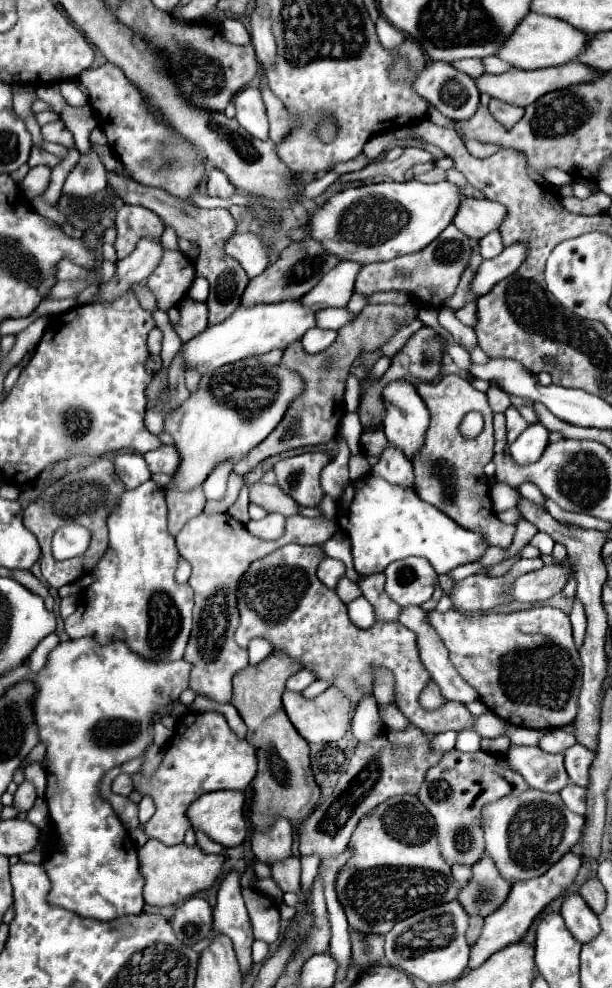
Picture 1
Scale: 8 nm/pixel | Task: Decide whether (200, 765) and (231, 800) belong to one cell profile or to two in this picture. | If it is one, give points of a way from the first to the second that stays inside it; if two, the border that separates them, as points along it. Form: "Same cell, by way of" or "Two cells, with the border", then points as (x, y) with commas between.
Two cells, with the border (191, 828), (186, 813), (188, 807), (198, 797), (201, 797), (206, 793), (211, 793), (212, 791), (232, 790), (246, 792)

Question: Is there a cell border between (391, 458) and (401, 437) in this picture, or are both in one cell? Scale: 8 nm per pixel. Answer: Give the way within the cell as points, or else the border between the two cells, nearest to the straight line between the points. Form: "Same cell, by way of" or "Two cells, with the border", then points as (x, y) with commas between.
Two cells, with the border (387, 441), (390, 441), (390, 443), (396, 445), (397, 448), (400, 448), (401, 452), (404, 452), (404, 455), (409, 460), (411, 460)

